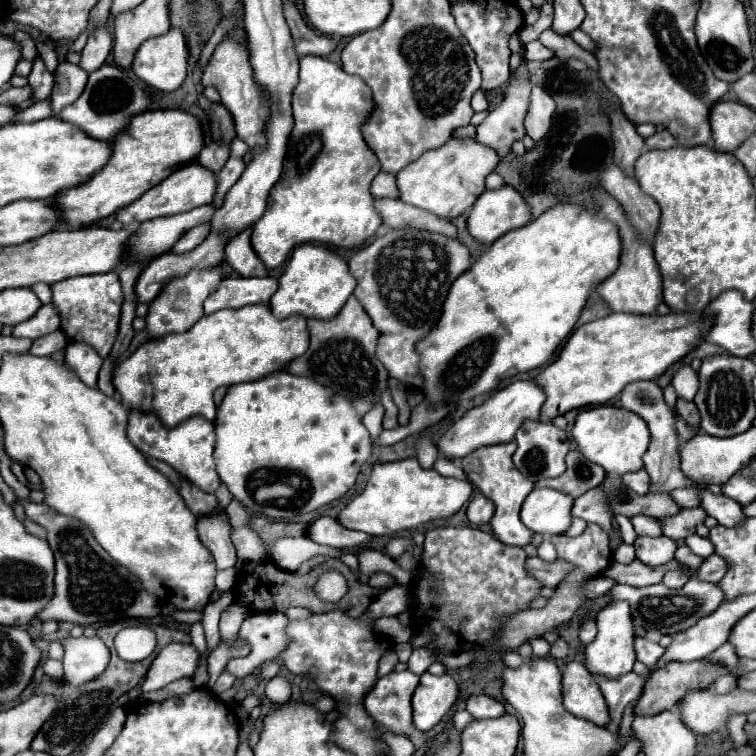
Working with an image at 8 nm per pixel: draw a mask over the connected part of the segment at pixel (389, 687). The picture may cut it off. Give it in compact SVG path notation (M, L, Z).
M412 671L388 673L376 681L364 699L368 715L396 735L408 735L412 729L412 693L420 677Z

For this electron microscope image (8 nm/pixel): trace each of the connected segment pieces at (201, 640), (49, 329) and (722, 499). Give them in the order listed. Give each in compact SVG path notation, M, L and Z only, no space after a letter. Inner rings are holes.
M194 623L191 625L190 637L192 644L196 647L199 654L203 654L207 649L207 644L203 627L200 623Z
M42 305L32 319L16 325L14 331L12 331L12 335L18 337L18 339L26 337L26 339L36 341L36 339L40 339L44 335L50 335L50 333L58 331L58 329L60 329L60 317L58 317L58 313L54 311L52 305Z
M702 489L700 501L702 509L724 527L734 527L734 523L742 523L746 519L742 505L734 499L728 499L726 495L714 495L708 489Z

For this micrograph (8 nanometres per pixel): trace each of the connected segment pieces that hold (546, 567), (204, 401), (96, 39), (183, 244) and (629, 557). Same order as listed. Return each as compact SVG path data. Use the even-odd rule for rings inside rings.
M530 557L526 565L528 565L526 569L530 571L530 575L540 579L544 583L544 587L556 587L564 579L564 575L568 571L572 571L572 565L562 559L544 561L540 557Z
M266 303L246 305L240 309L222 309L212 315L204 315L194 327L190 327L184 333L166 335L162 339L140 345L136 353L132 353L126 361L122 361L114 369L114 387L116 387L116 393L122 397L122 401L130 409L150 407L150 411L154 411L162 419L162 423L168 427L174 427L192 415L202 415L208 421L214 421L216 417L214 391L218 387L262 379L264 375L276 369L286 369L286 365L292 359L296 359L298 355L304 355L306 351L308 351L308 325L306 325L306 319L302 319L302 315L292 315L280 321L272 315ZM144 377L148 377L150 391L154 395L152 403L144 399Z
M96 27L96 31L90 31L88 43L82 49L82 61L80 67L84 67L88 73L96 71L110 55L112 49L112 35L108 31L108 27Z
M202 223L202 225L196 225L192 231L188 231L174 247L172 251L174 253L186 253L186 251L192 251L194 247L198 247L210 233L210 223Z
M622 543L622 545L613 553L613 558L620 563L631 563L636 559L634 545Z

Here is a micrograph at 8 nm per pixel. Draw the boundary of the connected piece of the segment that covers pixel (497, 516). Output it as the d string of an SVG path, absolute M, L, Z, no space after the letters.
M502 443L502 445L490 445L490 447L480 447L476 451L472 451L470 455L466 455L460 463L462 469L466 471L468 479L472 481L472 485L476 489L480 489L480 493L490 499L496 507L496 513L492 517L492 533L498 541L502 541L504 545L512 545L512 547L526 547L532 543L532 531L528 531L528 527L524 527L524 523L520 521L520 507L526 499L526 495L534 489L534 483L526 477L520 475L520 471L516 471L514 463L512 463L512 453L516 451L516 443Z

